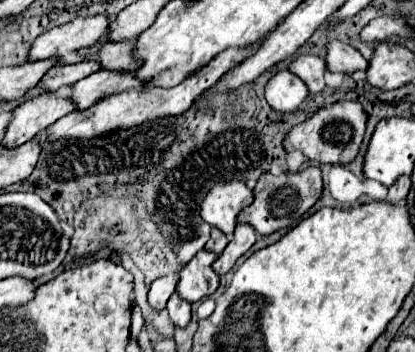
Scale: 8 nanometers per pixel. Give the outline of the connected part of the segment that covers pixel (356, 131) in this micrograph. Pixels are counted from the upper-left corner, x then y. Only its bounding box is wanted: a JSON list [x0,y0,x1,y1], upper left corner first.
[284,101,366,165]

